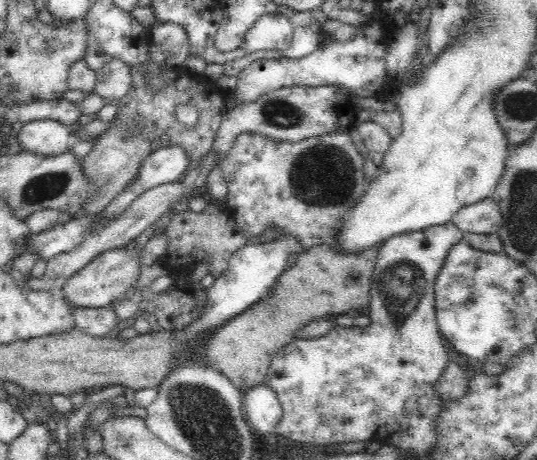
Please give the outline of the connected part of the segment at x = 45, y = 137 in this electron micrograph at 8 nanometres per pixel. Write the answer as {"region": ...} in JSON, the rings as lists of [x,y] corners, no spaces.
{"region":[[[43,118],[26,122],[19,131],[18,139],[23,150],[49,157],[70,150],[71,136],[70,126],[55,119]]]}

